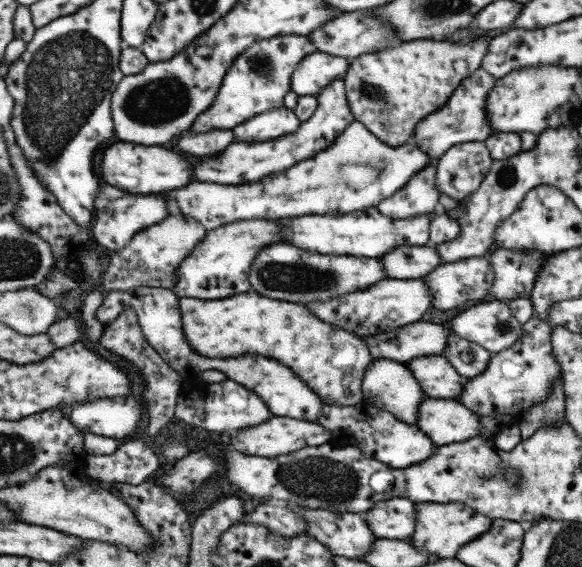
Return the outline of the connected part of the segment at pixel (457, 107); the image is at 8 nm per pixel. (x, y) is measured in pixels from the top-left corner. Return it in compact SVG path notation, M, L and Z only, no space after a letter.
M481 68L476 69L476 72L458 84L454 93L448 97L446 105L442 105L442 109L438 109L436 113L430 113L430 117L424 117L424 121L420 121L420 125L414 129L414 135L409 142L436 161L454 145L466 143L466 141L486 140L491 133L494 133L485 117L485 101L494 82L490 74Z

